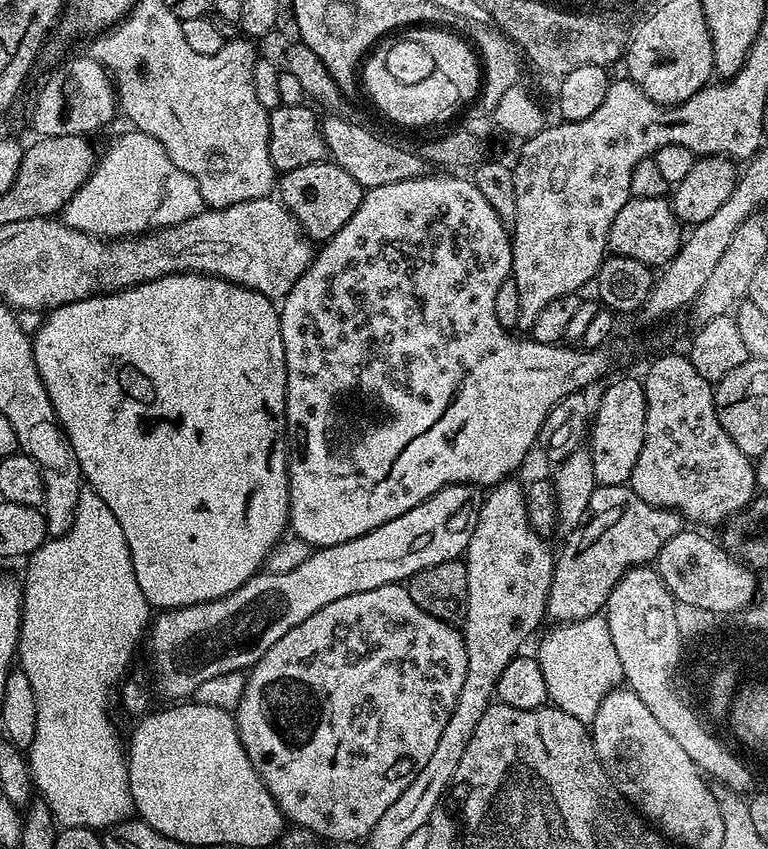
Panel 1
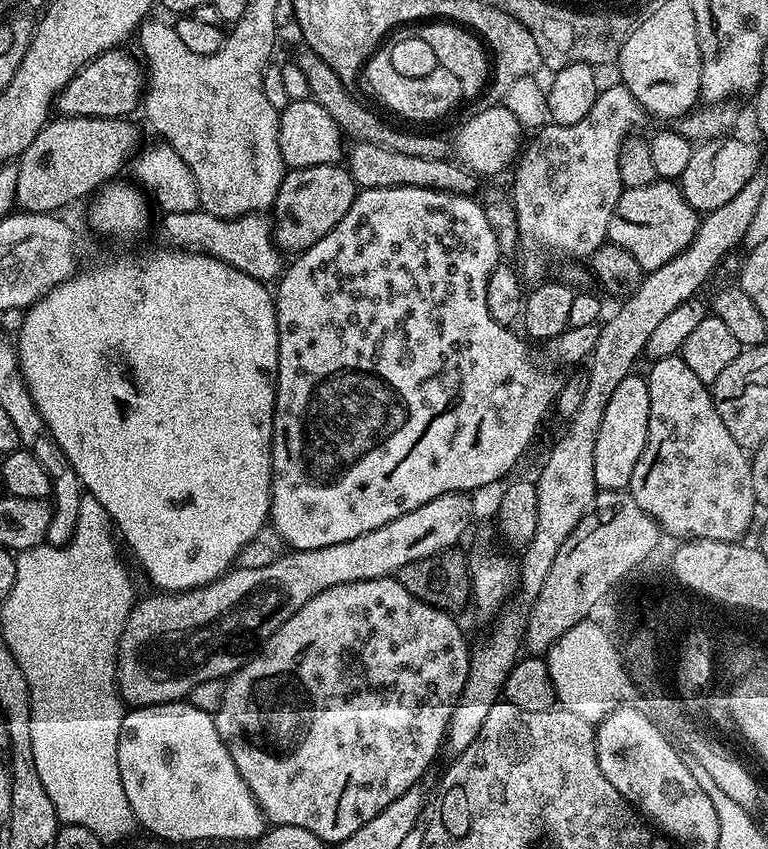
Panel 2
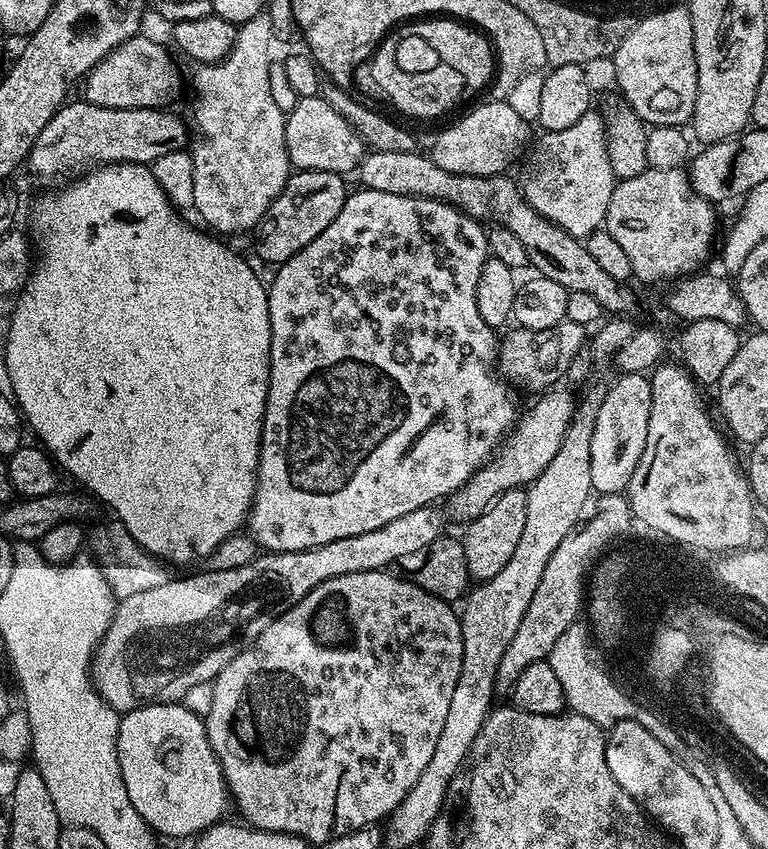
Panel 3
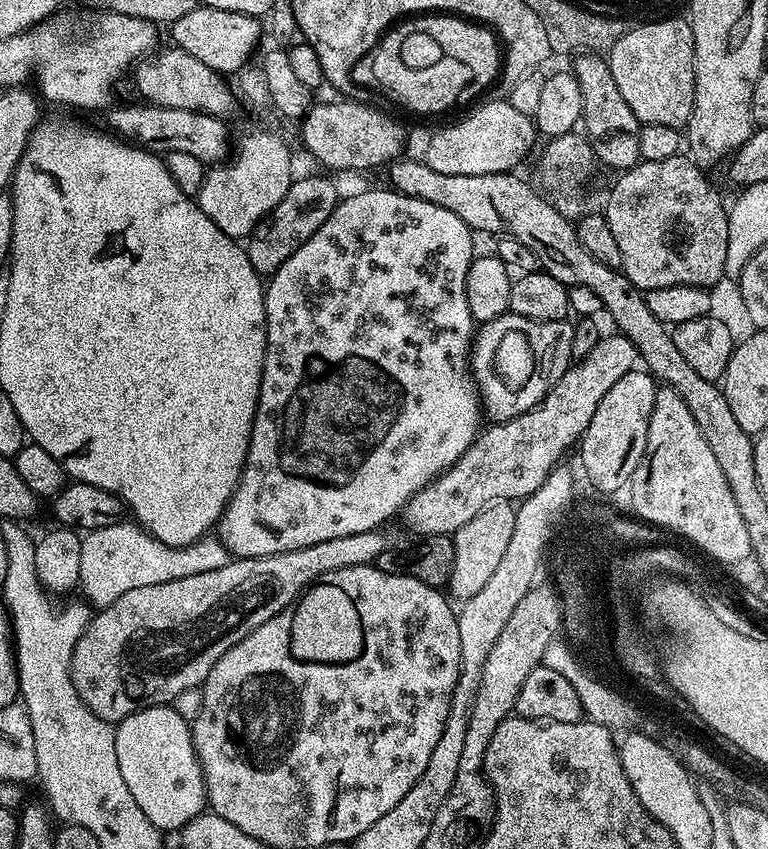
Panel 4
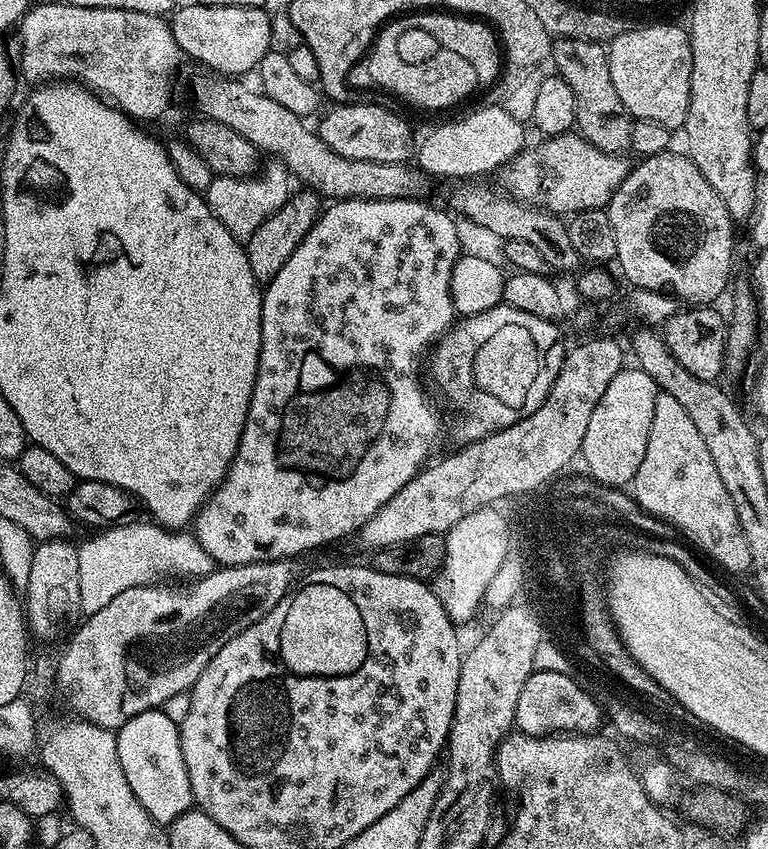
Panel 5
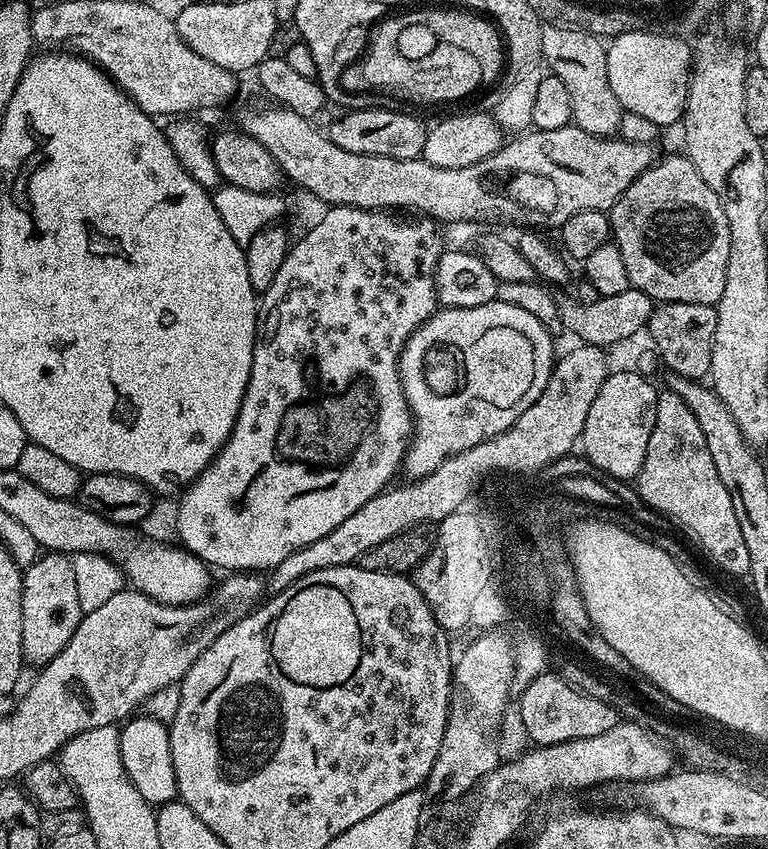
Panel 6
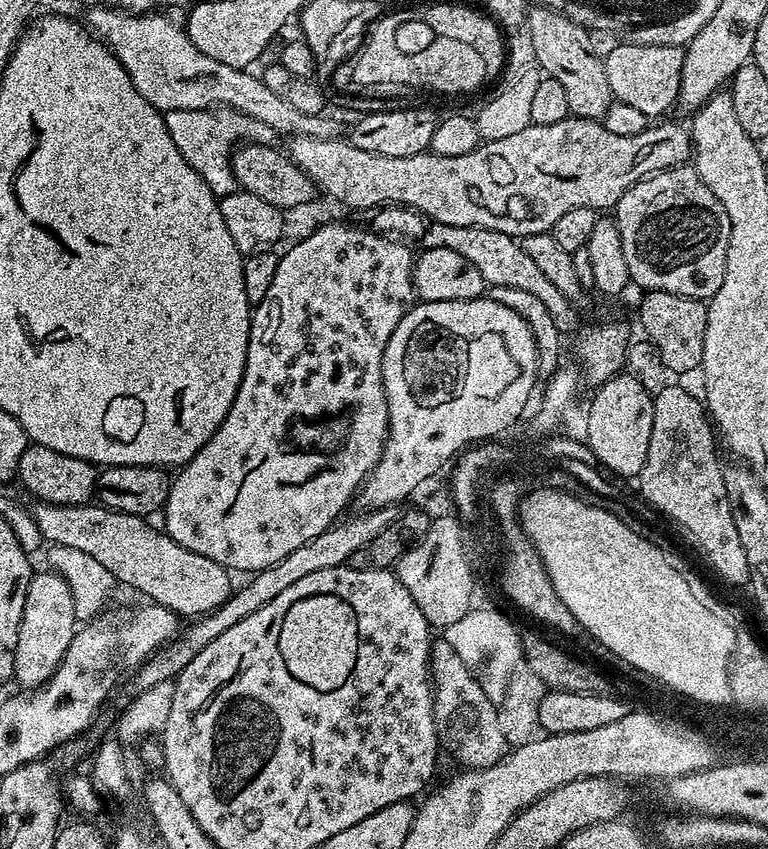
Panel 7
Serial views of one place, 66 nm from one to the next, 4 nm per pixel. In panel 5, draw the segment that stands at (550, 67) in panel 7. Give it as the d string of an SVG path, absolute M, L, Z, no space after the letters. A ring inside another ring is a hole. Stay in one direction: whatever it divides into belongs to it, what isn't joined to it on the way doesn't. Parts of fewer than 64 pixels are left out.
M560 38L552 45L550 60L551 63L556 63L555 71L564 79L566 86L574 90L575 131L594 146L598 146L598 150L617 154L627 153L632 147L630 134L634 117L628 113L626 106L622 106L622 98L618 98L618 90L614 90L605 45L595 40Z

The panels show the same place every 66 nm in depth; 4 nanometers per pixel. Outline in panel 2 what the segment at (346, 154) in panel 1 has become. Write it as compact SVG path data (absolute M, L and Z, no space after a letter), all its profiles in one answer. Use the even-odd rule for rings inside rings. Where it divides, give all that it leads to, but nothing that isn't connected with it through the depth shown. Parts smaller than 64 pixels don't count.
M351 145L346 156L348 173L361 188L429 188L439 192L453 192L459 196L475 193L477 177L453 159L414 158L411 154L398 154L398 150L382 150L382 146Z

